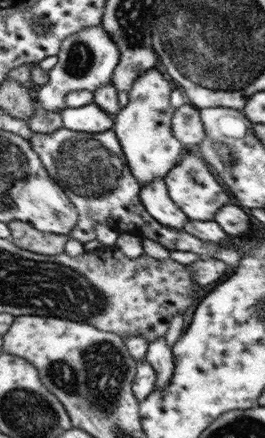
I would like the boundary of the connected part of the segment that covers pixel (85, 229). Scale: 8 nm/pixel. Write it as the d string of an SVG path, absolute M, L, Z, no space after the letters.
M61 127L49 134L33 132L29 141L46 172L57 181L69 201L76 207L78 226L70 232L72 243L85 244L95 240L94 226L107 225L117 233L130 233L136 237L159 242L167 250L185 250L199 256L222 261L234 270L241 264L242 252L232 246L219 246L203 242L188 232L157 222L140 200L140 184L131 174L119 140L112 129L99 134L77 132Z

